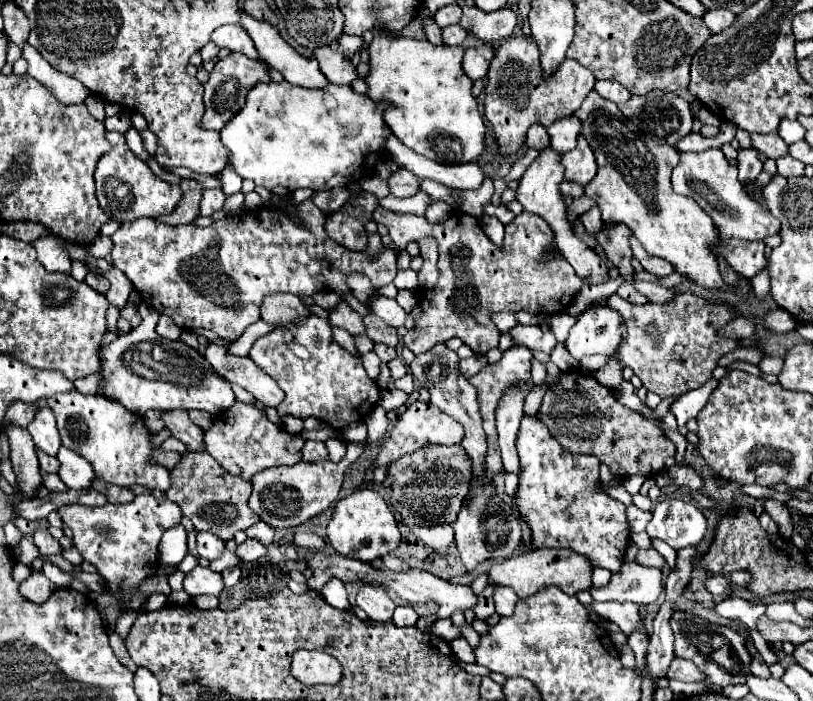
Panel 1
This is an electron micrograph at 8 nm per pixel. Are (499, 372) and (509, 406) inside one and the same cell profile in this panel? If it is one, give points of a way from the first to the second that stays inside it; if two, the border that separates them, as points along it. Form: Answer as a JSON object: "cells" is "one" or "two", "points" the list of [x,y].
{"cells":"two","points":[[504,470],[498,447],[496,409],[505,390],[509,386],[519,384],[520,381],[530,381]]}

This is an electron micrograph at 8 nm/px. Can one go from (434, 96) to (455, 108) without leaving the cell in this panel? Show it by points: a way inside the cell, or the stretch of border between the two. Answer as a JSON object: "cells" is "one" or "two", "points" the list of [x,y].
{"cells":"one","points":[[447,96]]}

